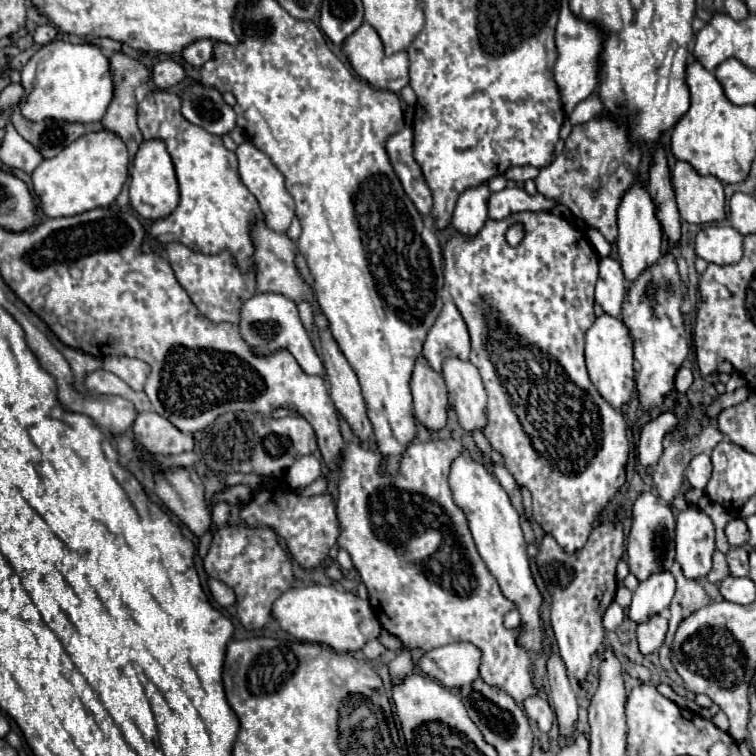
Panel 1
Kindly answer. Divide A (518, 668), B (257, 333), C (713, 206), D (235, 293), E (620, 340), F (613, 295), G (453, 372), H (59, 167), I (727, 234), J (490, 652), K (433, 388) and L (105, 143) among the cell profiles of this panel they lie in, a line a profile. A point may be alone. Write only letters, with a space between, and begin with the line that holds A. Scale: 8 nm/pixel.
A J
B
C
D
E
F
G
H L
I
K

